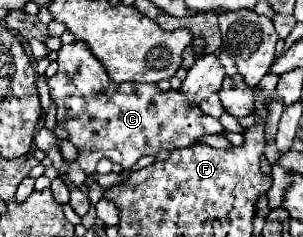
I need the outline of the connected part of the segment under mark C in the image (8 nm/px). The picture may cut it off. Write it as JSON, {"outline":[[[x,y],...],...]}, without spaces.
{"outline":[[[74,41],[70,45],[62,45],[58,51],[58,73],[48,79],[50,95],[57,107],[57,124],[64,125],[70,133],[72,145],[78,149],[78,163],[86,175],[96,171],[96,163],[100,159],[110,159],[118,163],[122,169],[130,169],[140,157],[156,155],[158,151],[170,151],[178,147],[190,147],[198,143],[198,139],[206,133],[222,133],[224,127],[218,119],[208,117],[200,111],[198,105],[190,103],[178,91],[162,91],[158,85],[150,83],[114,83],[110,81],[104,65],[96,59],[90,47],[82,41]]]}

